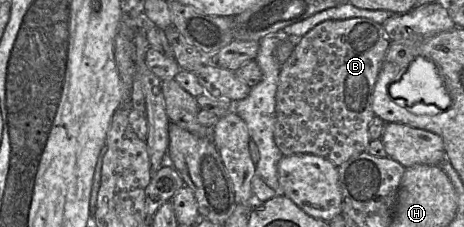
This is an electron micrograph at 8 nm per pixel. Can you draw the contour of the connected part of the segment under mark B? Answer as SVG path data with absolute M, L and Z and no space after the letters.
M354 17L342 20L326 20L313 27L302 38L296 40L296 45L291 56L281 66L279 84L276 92L276 124L274 139L283 156L313 154L324 157L339 167L343 163L347 162L350 158L366 152L367 147L371 142L368 128L371 120L375 116L372 110L373 90L389 44L390 41L383 26L363 17Z

